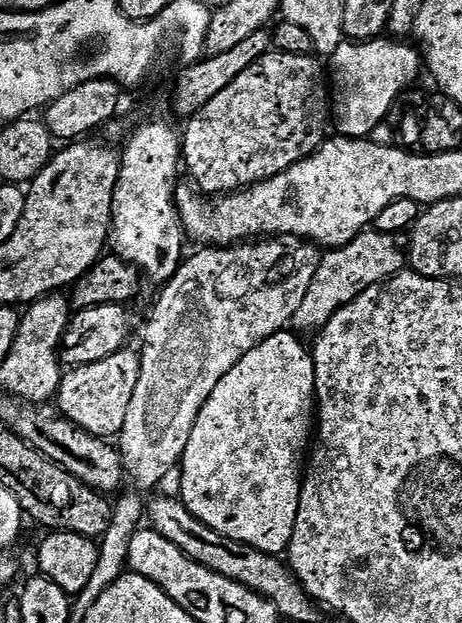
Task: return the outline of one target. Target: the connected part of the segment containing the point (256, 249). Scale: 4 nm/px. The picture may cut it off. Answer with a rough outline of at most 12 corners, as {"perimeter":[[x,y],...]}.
{"perimeter":[[198,249],[161,288],[116,446],[150,491],[293,320],[322,255]]}

